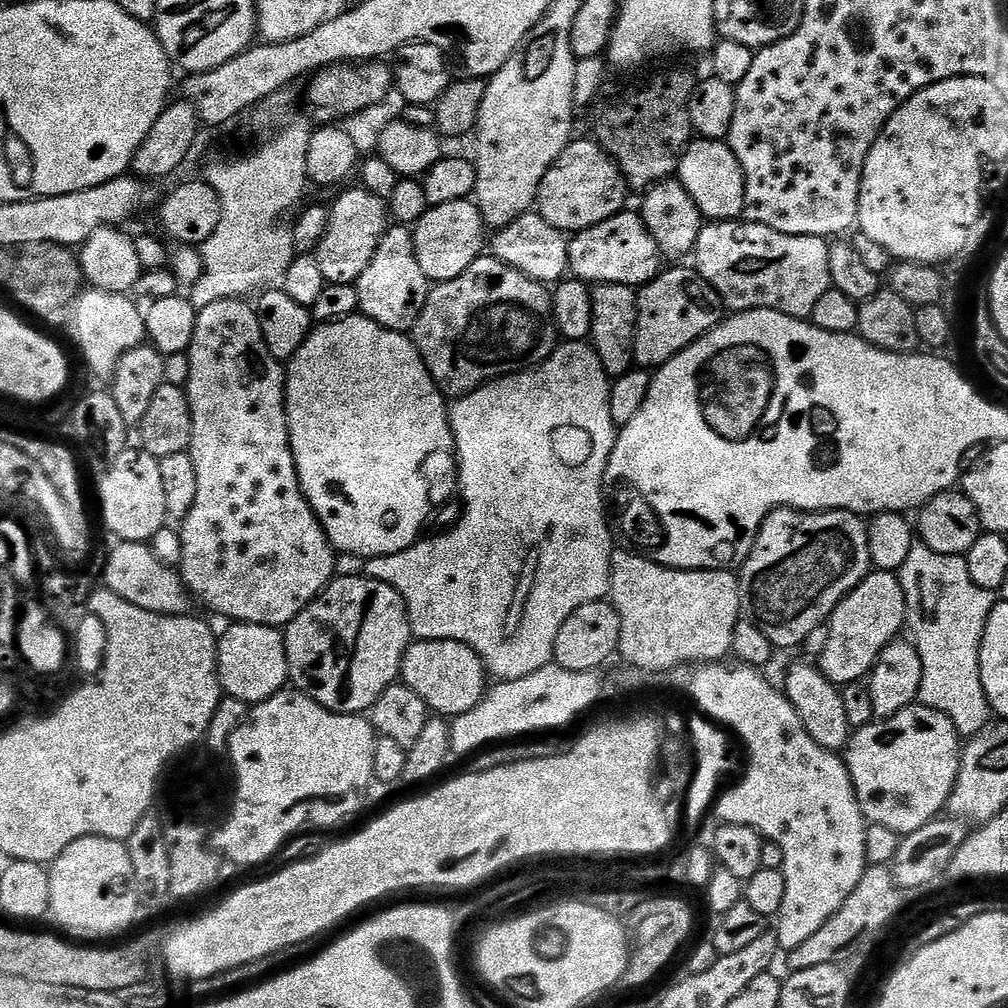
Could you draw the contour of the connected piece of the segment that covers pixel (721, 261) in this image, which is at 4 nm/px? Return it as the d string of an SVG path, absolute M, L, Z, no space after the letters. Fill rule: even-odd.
M717 220L705 223L698 234L694 253L695 271L720 295L729 313L773 308L787 316L811 317L818 298L832 287L830 278L830 244L822 236L791 236L778 234L768 226L750 224L747 220Z

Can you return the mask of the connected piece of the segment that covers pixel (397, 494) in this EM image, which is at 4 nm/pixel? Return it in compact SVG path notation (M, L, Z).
M357 314L347 316L345 320L335 320L332 324L313 327L308 333L306 342L286 364L284 381L284 409L288 415L288 437L292 447L292 457L296 467L296 477L300 483L306 502L320 519L328 541L337 553L348 556L393 556L409 548L421 539L424 523L435 504L444 504L458 488L458 465L456 463L456 439L452 436L452 424L448 421L450 404L440 387L434 382L430 370L424 365L420 351L403 332L383 328L370 317Z

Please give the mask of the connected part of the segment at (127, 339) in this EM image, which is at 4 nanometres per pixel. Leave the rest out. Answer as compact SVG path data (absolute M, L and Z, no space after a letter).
M89 287L81 291L72 304L70 325L76 335L76 344L96 376L111 377L126 350L134 350L145 343L148 331L144 325L141 305L131 295L123 292L103 292L100 288Z

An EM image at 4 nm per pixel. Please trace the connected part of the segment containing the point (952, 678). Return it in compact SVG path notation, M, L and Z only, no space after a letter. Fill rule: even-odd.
M919 542L913 543L898 575L908 607L906 628L909 633L912 631L911 643L922 658L919 703L946 714L961 737L977 736L993 715L986 690L982 690L980 647L997 597L975 585L964 556L938 554Z

